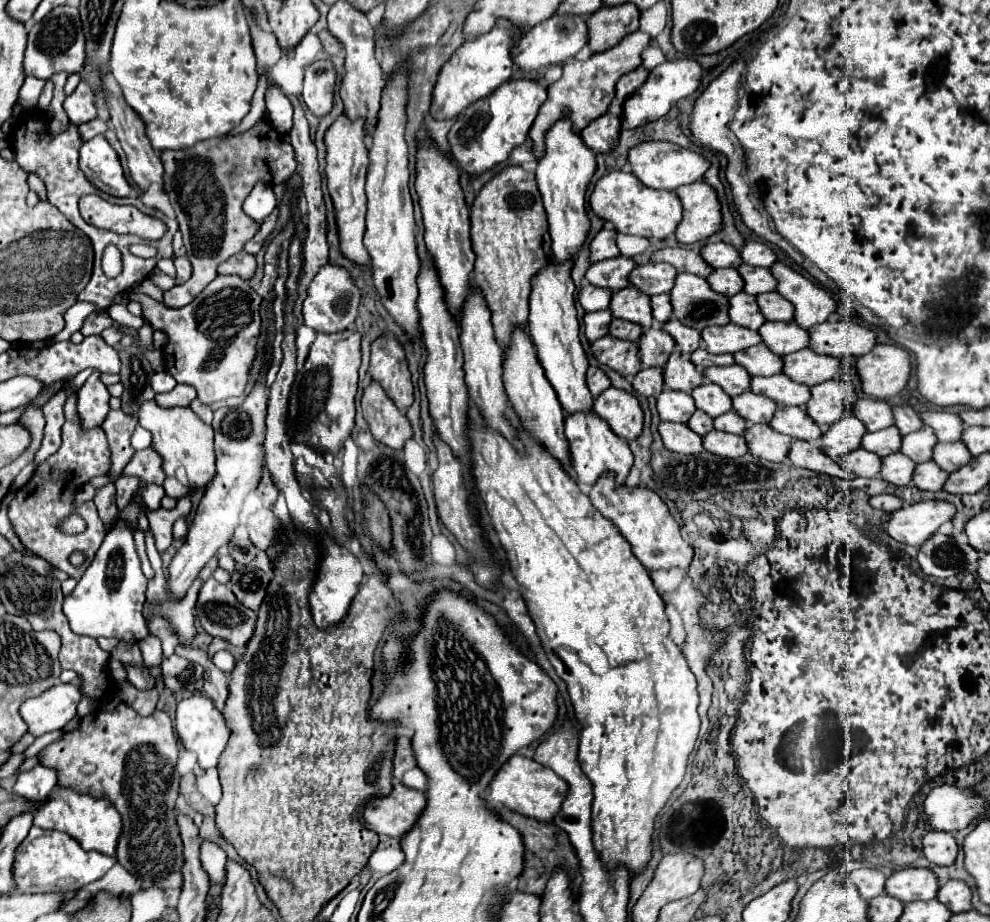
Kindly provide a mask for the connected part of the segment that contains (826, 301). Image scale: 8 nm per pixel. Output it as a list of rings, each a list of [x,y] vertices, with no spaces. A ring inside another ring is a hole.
[[[774,262],[770,266],[772,276],[776,276],[776,290],[794,306],[794,322],[800,328],[812,328],[814,324],[824,322],[832,312],[836,312],[836,302],[832,296],[818,288],[814,282],[794,272],[790,266],[782,262]]]

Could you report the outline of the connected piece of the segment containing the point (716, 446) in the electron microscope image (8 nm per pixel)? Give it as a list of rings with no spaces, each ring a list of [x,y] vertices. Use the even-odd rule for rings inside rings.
[[[712,430],[706,436],[702,436],[702,446],[710,454],[716,454],[716,456],[722,456],[722,458],[740,458],[748,452],[746,440],[742,436],[718,432],[718,430]]]

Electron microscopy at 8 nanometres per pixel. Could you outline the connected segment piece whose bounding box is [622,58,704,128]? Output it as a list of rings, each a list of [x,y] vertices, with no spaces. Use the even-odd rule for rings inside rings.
[[[676,58],[676,60],[666,60],[658,64],[654,70],[650,70],[648,80],[624,102],[622,128],[638,128],[638,126],[644,126],[648,122],[662,118],[678,100],[698,90],[702,74],[704,74],[704,68],[696,60],[690,60],[690,58]]]

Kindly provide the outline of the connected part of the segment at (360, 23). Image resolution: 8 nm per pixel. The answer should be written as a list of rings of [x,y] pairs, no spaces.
[[[336,2],[328,12],[328,30],[342,42],[346,50],[346,74],[340,88],[340,98],[344,102],[344,114],[350,120],[364,120],[364,130],[370,134],[378,122],[378,108],[382,98],[382,88],[386,84],[386,78],[382,74],[382,68],[376,60],[374,52],[374,26],[368,22],[366,14],[350,6],[348,2]]]

